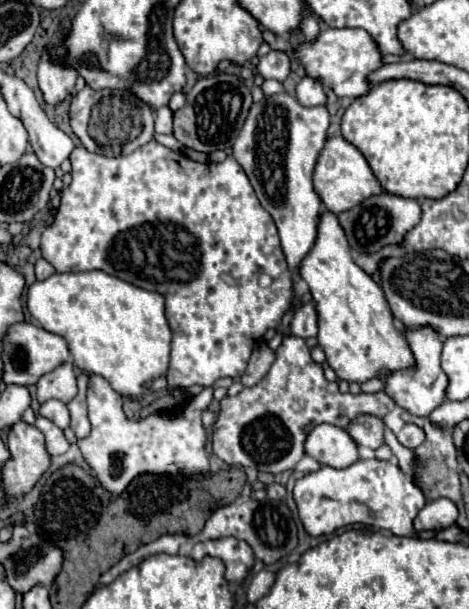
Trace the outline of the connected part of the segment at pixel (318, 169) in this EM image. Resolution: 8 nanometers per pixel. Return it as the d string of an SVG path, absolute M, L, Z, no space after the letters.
M341 135L327 137L325 147L321 149L317 163L315 163L315 169L313 169L313 189L317 191L321 203L337 215L341 211L347 211L347 207L355 207L355 203L369 199L371 195L383 193L379 181L371 173L371 167L365 161L365 157L359 153L357 147L353 147Z

